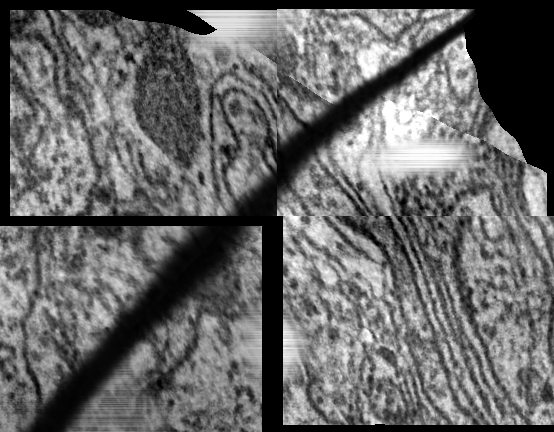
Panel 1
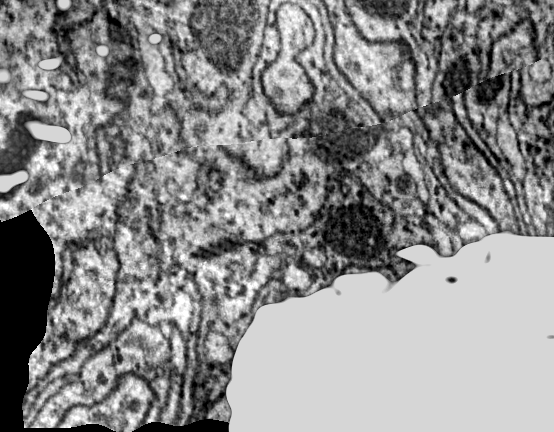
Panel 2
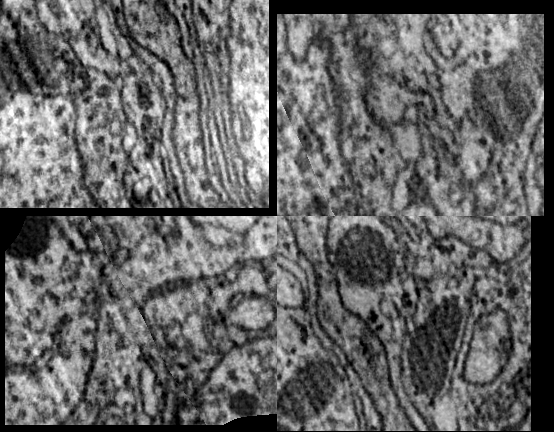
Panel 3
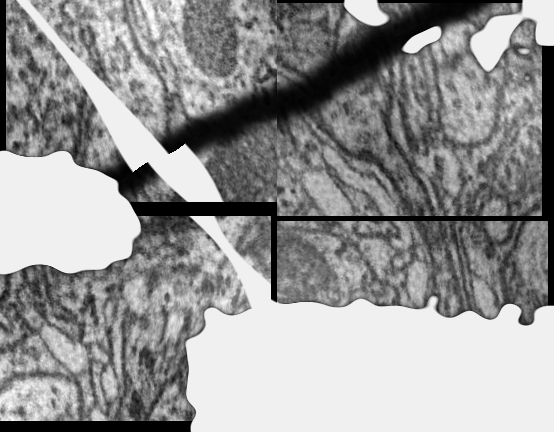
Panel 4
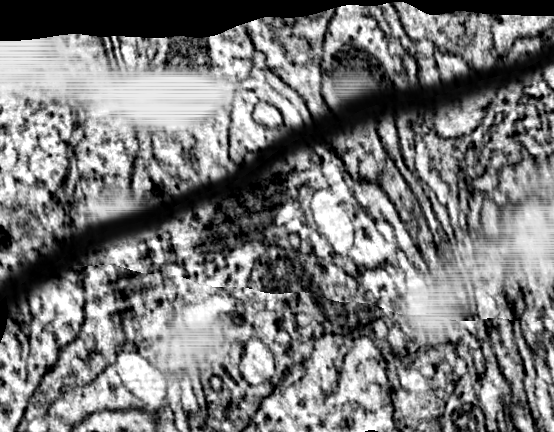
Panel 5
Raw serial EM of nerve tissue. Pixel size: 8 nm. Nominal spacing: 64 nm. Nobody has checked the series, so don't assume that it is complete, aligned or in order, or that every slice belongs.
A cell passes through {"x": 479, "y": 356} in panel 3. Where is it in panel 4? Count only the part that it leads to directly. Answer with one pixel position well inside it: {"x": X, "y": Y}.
{"x": 468, "y": 88}

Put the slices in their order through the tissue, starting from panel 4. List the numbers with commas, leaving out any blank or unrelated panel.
4, 5, 1, 2, 3

